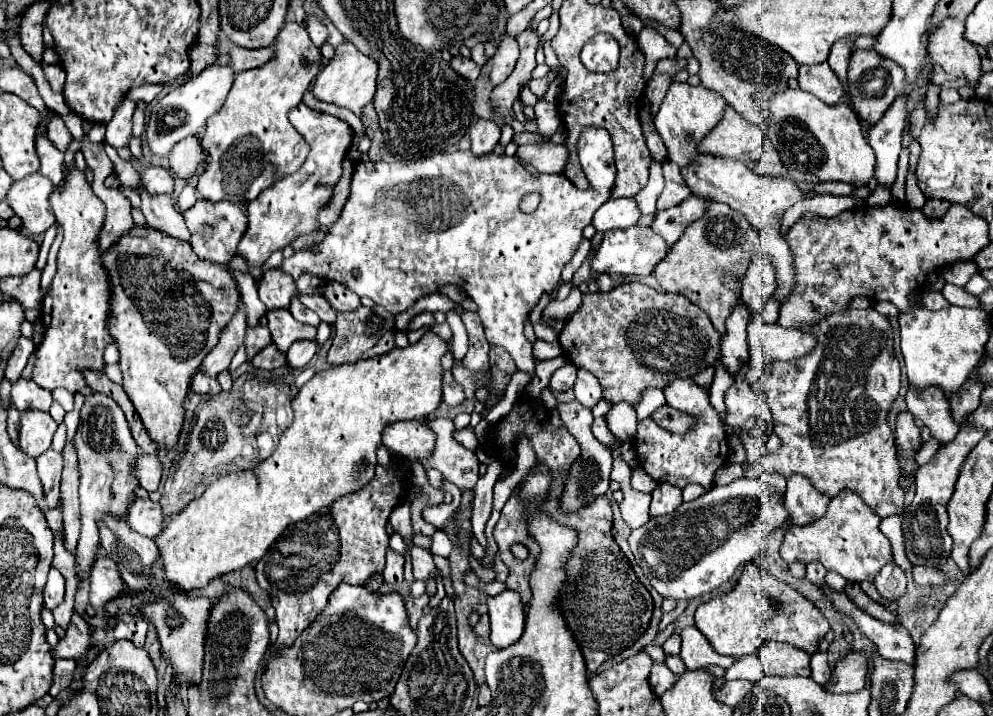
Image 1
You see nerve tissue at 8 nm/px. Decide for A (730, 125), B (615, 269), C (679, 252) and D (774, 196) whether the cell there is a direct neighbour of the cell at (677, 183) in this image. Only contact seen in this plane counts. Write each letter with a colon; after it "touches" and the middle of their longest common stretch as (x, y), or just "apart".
A: apart
B: apart
C: apart
D: touches (685, 181)

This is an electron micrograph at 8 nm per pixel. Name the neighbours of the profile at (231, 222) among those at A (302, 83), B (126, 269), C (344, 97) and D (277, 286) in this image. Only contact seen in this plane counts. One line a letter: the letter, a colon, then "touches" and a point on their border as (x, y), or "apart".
A: touches (222, 200)
B: touches (204, 259)
C: apart
D: apart

